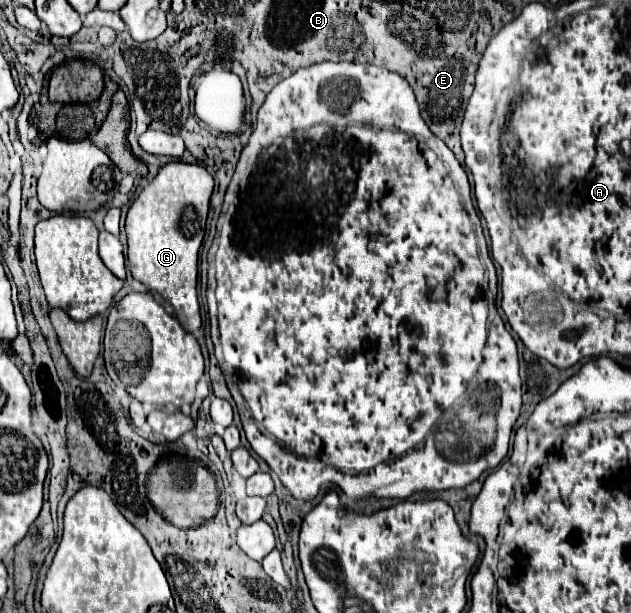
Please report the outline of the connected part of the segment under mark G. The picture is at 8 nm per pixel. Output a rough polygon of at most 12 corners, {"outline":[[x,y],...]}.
{"outline":[[173,161],[129,207],[129,269],[201,327],[213,177]]}

